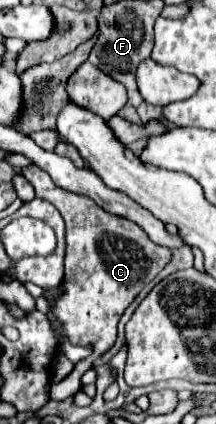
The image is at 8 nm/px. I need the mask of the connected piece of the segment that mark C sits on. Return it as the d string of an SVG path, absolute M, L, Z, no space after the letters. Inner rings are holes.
M37 166L21 168L21 172L33 184L35 196L51 202L65 220L67 254L65 278L61 284L63 296L55 302L53 314L61 322L61 332L71 344L93 344L91 356L78 362L65 380L51 386L51 398L65 400L81 390L81 374L113 346L121 314L143 290L143 286L149 284L159 270L163 270L171 258L171 252L157 246L135 222L129 222L127 218L113 218L113 214L105 214L105 210L101 210L101 206L97 206L91 198L55 186L49 174Z

